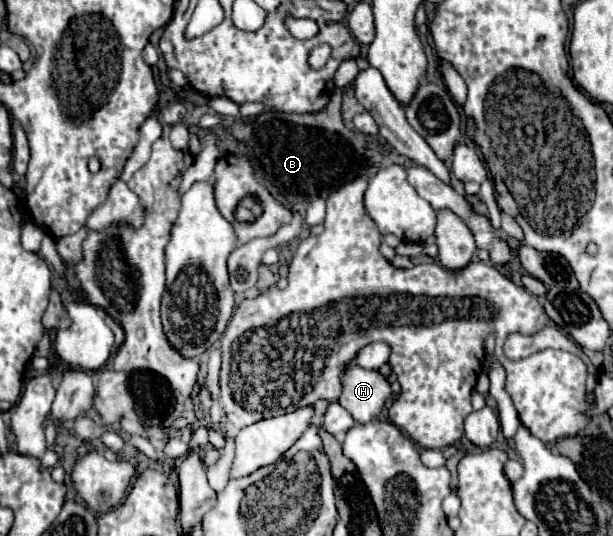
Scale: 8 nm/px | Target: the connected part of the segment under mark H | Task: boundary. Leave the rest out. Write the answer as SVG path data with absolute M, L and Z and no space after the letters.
M351 361L343 365L339 403L355 417L357 423L375 419L391 395L391 385L377 369L365 369Z

